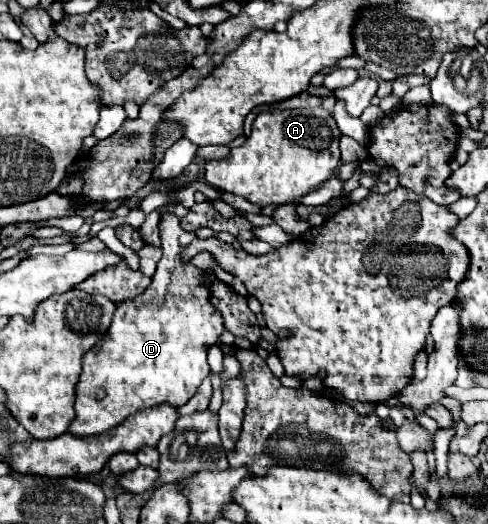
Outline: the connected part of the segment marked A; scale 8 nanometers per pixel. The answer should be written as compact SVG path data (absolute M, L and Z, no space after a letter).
M326 109L266 111L254 119L252 133L242 147L232 149L226 159L206 163L204 179L258 207L294 203L336 175L342 161L338 139L340 131Z

